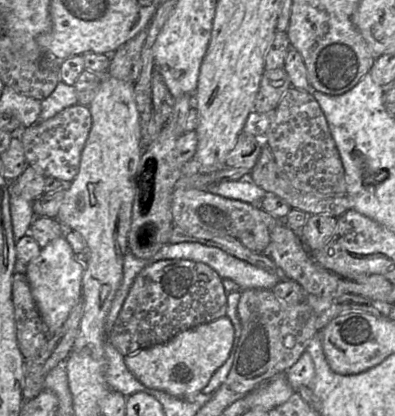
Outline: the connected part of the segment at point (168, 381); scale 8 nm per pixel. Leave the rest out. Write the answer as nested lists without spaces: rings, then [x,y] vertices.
[[[227,317],[184,330],[169,341],[139,350],[125,357],[128,370],[147,388],[179,398],[194,398],[208,384],[214,372],[228,359],[234,327]]]

